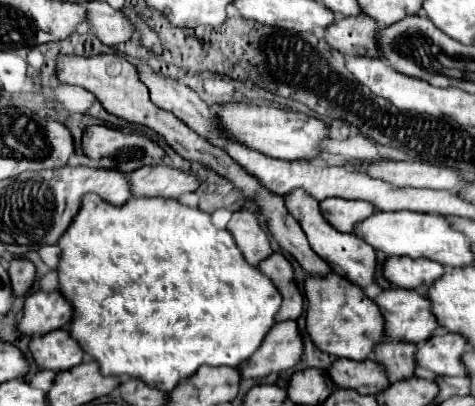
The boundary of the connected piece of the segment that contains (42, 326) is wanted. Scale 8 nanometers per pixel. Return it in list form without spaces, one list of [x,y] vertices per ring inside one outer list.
[[[58,290],[54,292],[32,292],[22,310],[22,318],[16,324],[16,330],[24,336],[48,334],[50,330],[58,330],[68,326],[72,320],[72,304]]]

